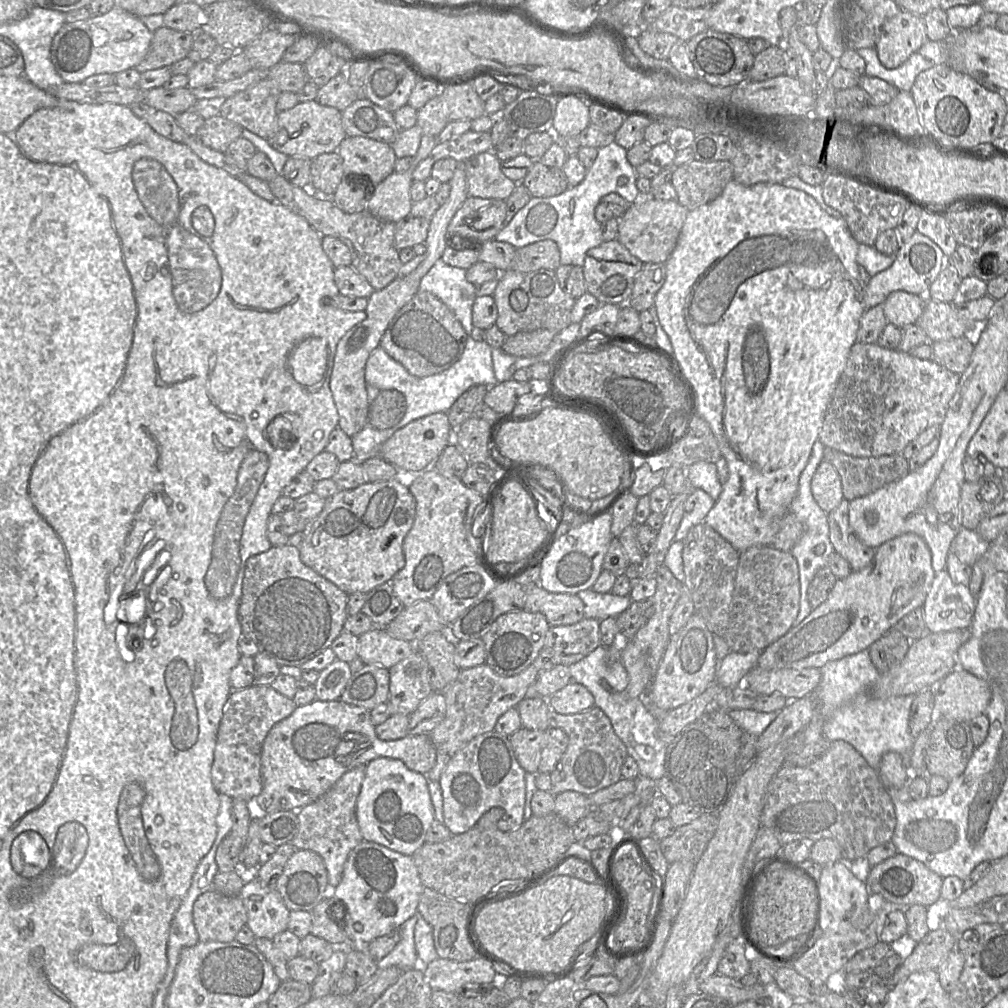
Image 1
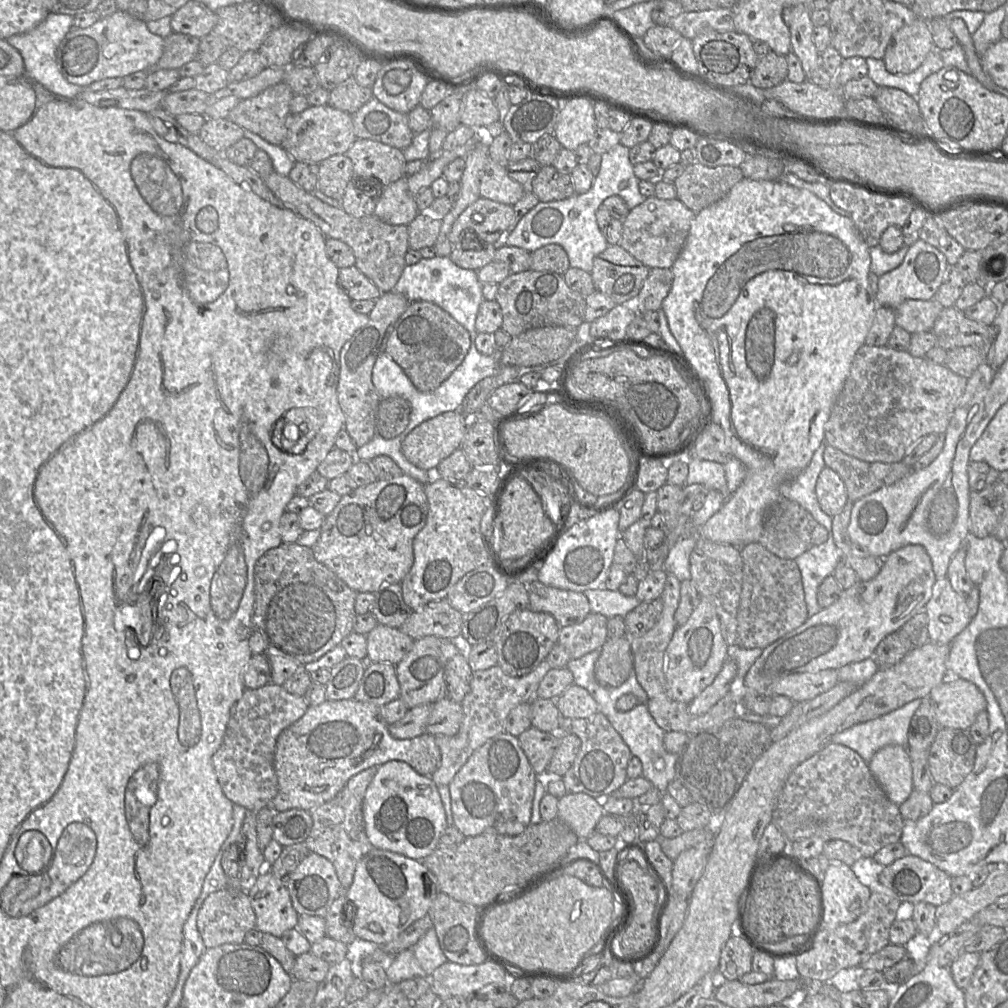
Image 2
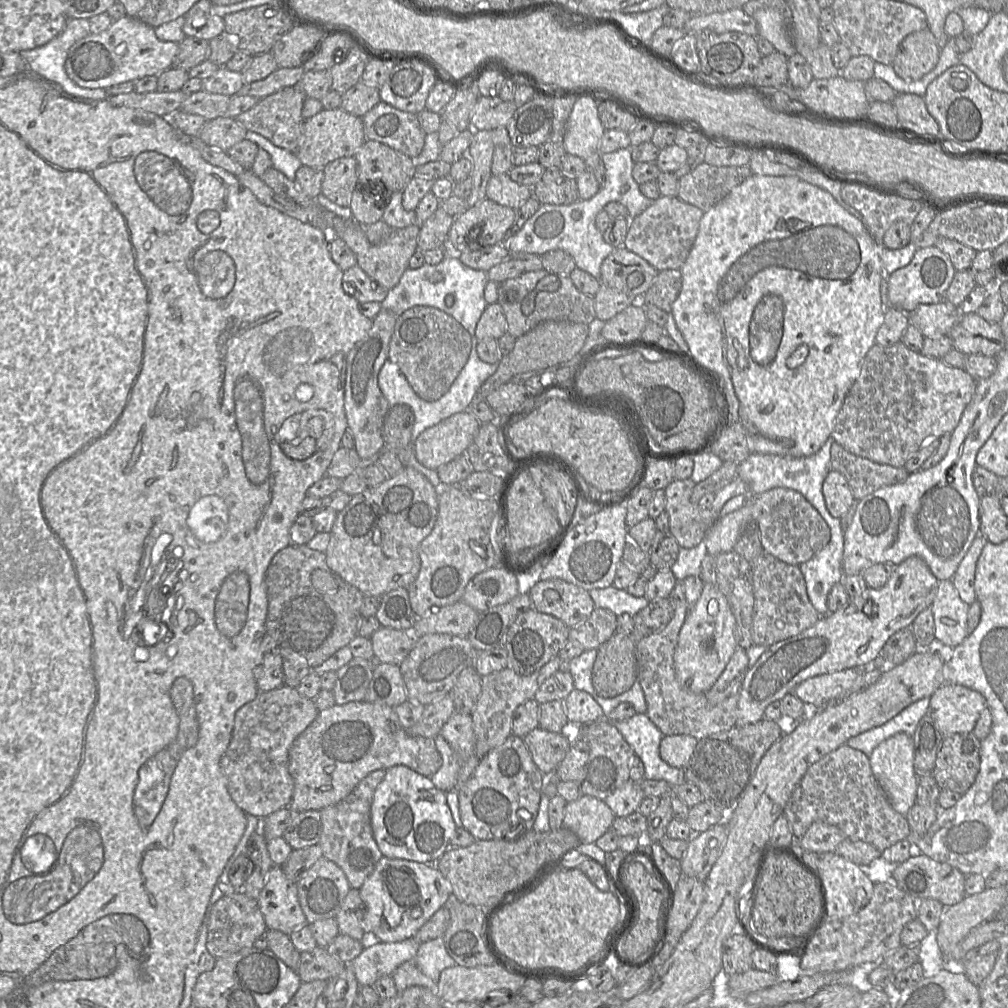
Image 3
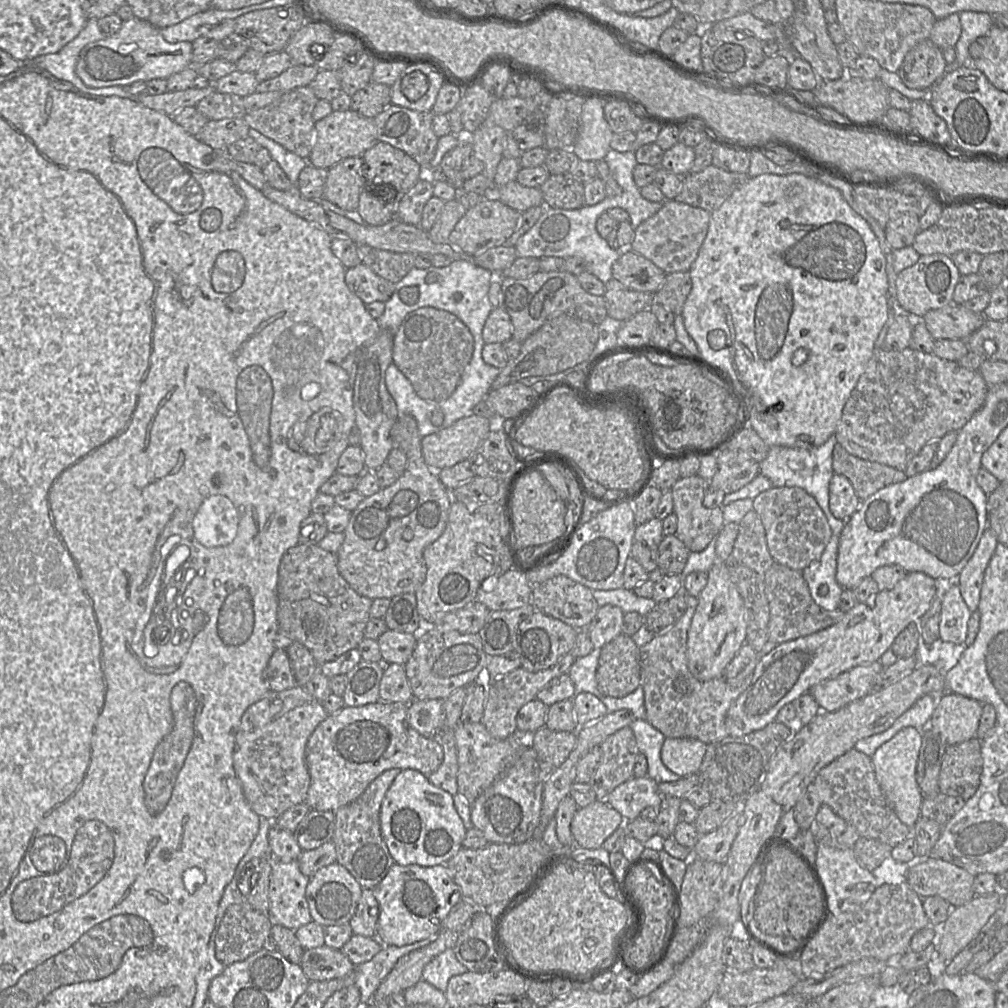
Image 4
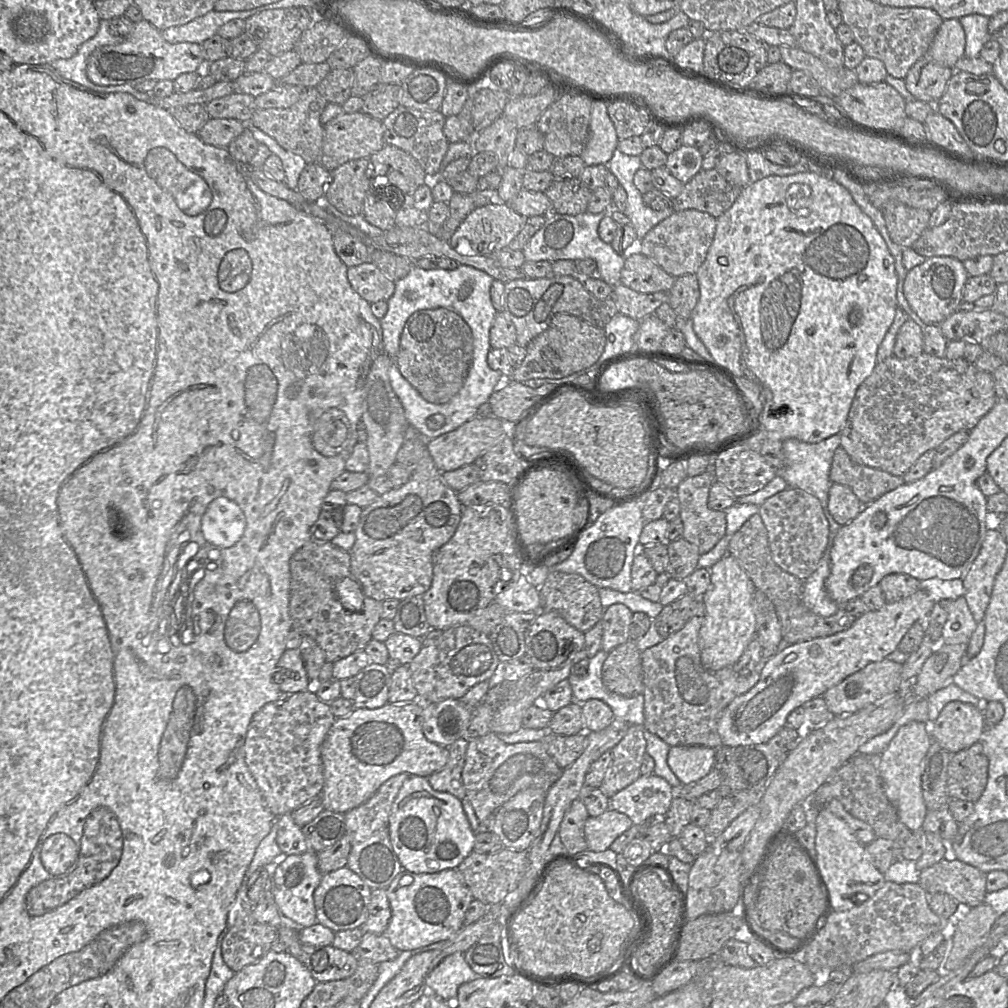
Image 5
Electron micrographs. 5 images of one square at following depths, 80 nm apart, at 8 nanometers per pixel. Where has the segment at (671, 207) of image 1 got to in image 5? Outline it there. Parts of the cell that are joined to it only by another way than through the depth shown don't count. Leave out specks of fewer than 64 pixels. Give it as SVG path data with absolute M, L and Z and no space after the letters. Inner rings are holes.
M695 209L674 211L638 241L638 250L673 277L695 274L704 262L716 230L716 219Z

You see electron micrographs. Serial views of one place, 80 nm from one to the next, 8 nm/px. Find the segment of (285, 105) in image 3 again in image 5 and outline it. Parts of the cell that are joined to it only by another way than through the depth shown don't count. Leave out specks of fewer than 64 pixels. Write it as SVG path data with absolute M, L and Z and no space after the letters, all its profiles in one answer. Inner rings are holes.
M306 88L291 107L256 110L247 125L259 128L275 139L282 148L300 156L307 164L319 163L324 140L324 126L320 117L327 104L317 88Z

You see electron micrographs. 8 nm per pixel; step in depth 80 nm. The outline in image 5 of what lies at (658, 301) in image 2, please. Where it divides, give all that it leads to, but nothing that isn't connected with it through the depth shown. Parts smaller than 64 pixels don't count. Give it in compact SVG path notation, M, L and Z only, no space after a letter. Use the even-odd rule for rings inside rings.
M696 274L676 277L668 295L668 304L674 309L678 317L682 320L690 320L700 297Z

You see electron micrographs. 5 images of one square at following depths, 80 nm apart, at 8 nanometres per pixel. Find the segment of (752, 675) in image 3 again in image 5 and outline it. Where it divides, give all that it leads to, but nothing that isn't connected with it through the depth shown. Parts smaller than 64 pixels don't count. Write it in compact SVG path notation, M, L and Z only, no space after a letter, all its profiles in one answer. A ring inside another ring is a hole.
M921 589L898 602L886 603L876 611L868 610L857 617L846 630L826 637L814 638L783 646L770 658L764 660L759 681L746 693L737 696L720 714L717 730L722 745L743 746L765 743L786 725L792 710L802 706L808 700L822 696L829 688L839 684L848 676L863 669L871 662L885 659L898 649L898 645L911 626L924 621L933 607L934 602L928 593Z

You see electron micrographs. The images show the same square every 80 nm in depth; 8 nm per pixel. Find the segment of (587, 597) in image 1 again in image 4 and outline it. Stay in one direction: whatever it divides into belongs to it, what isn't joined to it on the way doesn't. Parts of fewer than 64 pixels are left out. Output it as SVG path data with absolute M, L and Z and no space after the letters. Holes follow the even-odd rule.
M625 588L593 589L592 594L599 607L613 605L619 607L624 613L637 612L642 616L650 612L657 604L652 598L639 597L632 590Z

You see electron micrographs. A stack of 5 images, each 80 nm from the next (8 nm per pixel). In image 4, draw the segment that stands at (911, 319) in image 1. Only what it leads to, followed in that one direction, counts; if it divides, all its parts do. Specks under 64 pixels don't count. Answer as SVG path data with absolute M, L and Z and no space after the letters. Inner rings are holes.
M956 304L930 310L922 317L927 330L935 340L965 340L980 328L985 320L983 313L974 313Z

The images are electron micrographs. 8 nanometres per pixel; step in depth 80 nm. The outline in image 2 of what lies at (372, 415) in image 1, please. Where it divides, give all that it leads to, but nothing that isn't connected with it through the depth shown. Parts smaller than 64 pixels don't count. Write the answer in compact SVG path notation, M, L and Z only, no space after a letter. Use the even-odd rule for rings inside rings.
M401 396L381 398L375 421L375 430L384 439L399 436L407 427L411 413L410 403Z

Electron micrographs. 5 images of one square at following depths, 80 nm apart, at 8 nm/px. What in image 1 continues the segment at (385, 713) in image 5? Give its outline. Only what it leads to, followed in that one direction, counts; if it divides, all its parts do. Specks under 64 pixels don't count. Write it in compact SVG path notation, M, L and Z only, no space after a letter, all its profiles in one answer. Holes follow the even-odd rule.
M318 699L307 705L297 706L291 715L277 722L264 739L261 753L263 788L258 796L247 802L248 809L255 806L256 802L258 808L264 813L297 811L316 801L346 772L358 766L366 766L377 758L401 760L412 771L427 776L436 765L437 751L429 735L408 735L397 740L381 740L376 735L370 711L362 707L340 700Z

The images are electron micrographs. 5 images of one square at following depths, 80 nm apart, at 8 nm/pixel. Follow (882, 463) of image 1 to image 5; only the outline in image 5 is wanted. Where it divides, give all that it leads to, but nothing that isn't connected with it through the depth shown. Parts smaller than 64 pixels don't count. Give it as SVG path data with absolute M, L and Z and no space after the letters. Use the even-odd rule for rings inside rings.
M842 447L833 454L829 478L848 486L862 504L871 503L904 483L903 477L854 462Z

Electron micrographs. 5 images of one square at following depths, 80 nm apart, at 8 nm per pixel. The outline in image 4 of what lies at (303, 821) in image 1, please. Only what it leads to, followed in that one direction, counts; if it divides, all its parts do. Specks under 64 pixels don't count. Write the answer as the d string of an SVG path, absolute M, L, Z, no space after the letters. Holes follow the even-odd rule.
M384 771L356 800L334 812L335 829L331 842L336 849L336 862L344 866L363 889L375 888L395 863L381 833L380 810L388 789L400 771Z

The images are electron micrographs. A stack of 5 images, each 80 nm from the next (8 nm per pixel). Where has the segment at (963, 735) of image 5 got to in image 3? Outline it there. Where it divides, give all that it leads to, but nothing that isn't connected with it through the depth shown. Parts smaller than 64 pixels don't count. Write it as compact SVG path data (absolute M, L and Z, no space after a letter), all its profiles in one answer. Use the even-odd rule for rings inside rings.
M946 682L931 696L929 714L945 735L972 732L987 706L982 694L968 687Z

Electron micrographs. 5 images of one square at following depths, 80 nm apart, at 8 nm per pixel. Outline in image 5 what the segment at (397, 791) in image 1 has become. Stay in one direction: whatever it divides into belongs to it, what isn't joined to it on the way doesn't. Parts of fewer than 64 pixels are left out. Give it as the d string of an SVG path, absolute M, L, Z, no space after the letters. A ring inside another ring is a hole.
M411 774L404 781L389 815L390 841L403 870L419 874L456 869L474 851L475 834L461 800L433 789L426 777Z

